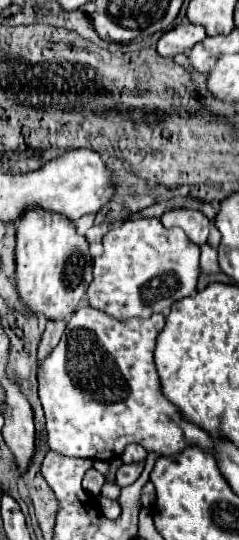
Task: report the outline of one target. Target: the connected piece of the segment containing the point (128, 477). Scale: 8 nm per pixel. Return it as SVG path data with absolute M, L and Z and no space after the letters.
M141 464L141 466L121 466L121 468L117 470L117 484L119 484L121 488L133 484L133 482L141 476L143 466L145 466L145 464Z

